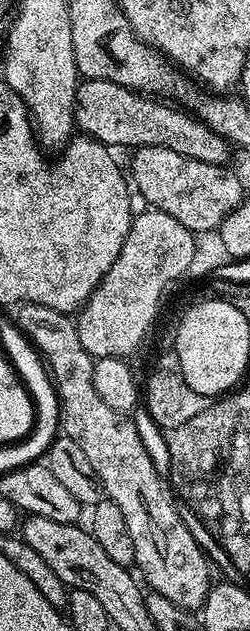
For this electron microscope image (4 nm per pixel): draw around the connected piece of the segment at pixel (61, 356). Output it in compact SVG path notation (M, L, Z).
M40 303L18 304L17 311L17 326L39 352L50 374L55 396L59 398L59 427L62 434L77 441L77 446L93 464L97 477L101 477L104 496L119 506L129 524L135 567L142 582L148 588L151 586L154 594L169 597L169 601L177 605L188 609L202 608L207 592L213 586L209 560L193 533L189 533L179 513L175 492L171 490L164 472L162 475L158 465L151 460L143 444L143 435L135 428L132 416L109 409L109 405L101 401L97 389L93 389L95 360L85 345L81 345L81 337L75 328L76 320L71 315L63 315L57 309L49 309Z

